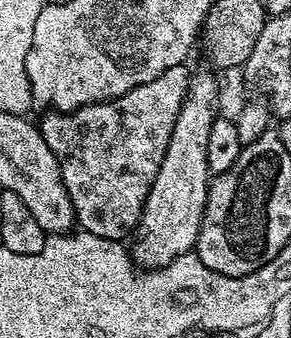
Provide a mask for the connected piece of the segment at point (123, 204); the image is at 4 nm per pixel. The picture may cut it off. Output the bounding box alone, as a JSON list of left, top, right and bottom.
[38,63,190,241]

